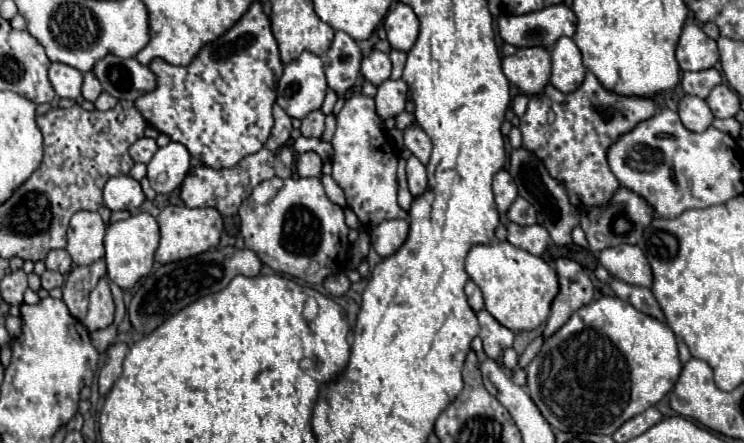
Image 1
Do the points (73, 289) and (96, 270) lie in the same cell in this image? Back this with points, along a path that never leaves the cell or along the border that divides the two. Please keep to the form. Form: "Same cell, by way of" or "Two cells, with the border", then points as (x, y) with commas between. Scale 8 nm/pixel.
Same cell, by way of (88, 282)

